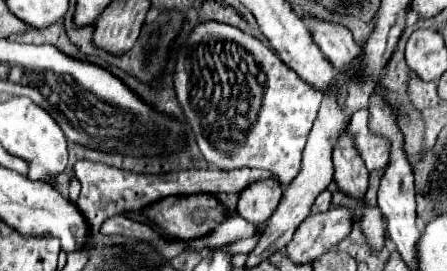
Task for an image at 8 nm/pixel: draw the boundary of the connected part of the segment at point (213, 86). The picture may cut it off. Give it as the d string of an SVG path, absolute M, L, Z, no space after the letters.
M217 21L197 25L177 57L175 91L197 145L211 165L229 171L249 167L247 163L251 163L251 167L271 171L283 185L289 185L297 177L301 169L301 153L323 95L313 87L307 87L287 65L283 65L277 53L265 47L259 39L241 33L231 25L219 25Z

